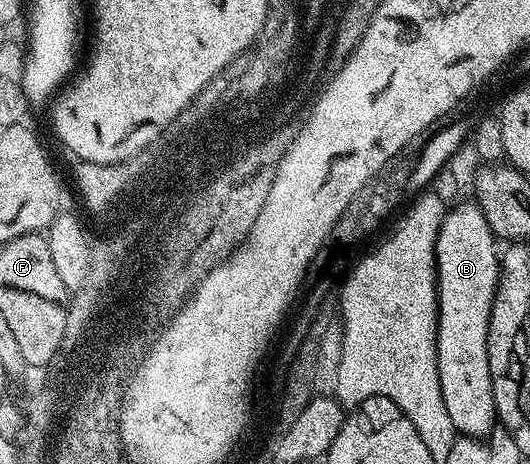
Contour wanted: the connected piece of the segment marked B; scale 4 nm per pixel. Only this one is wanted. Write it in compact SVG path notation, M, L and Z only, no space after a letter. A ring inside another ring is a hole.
M476 201L461 202L450 209L441 221L437 237L437 367L439 384L443 388L443 404L451 415L458 435L484 439L485 433L498 421L493 399L493 381L489 367L489 317L497 295L497 280L501 276L498 239L483 216Z

